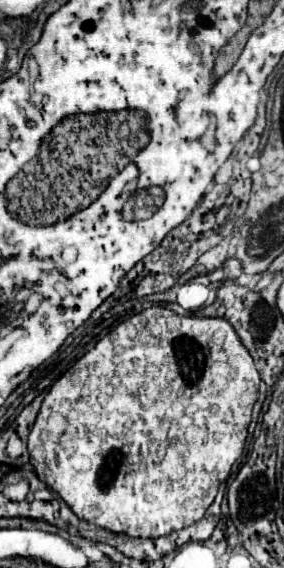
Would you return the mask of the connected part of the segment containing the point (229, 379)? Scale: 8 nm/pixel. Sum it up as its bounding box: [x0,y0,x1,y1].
[27,306,261,538]

